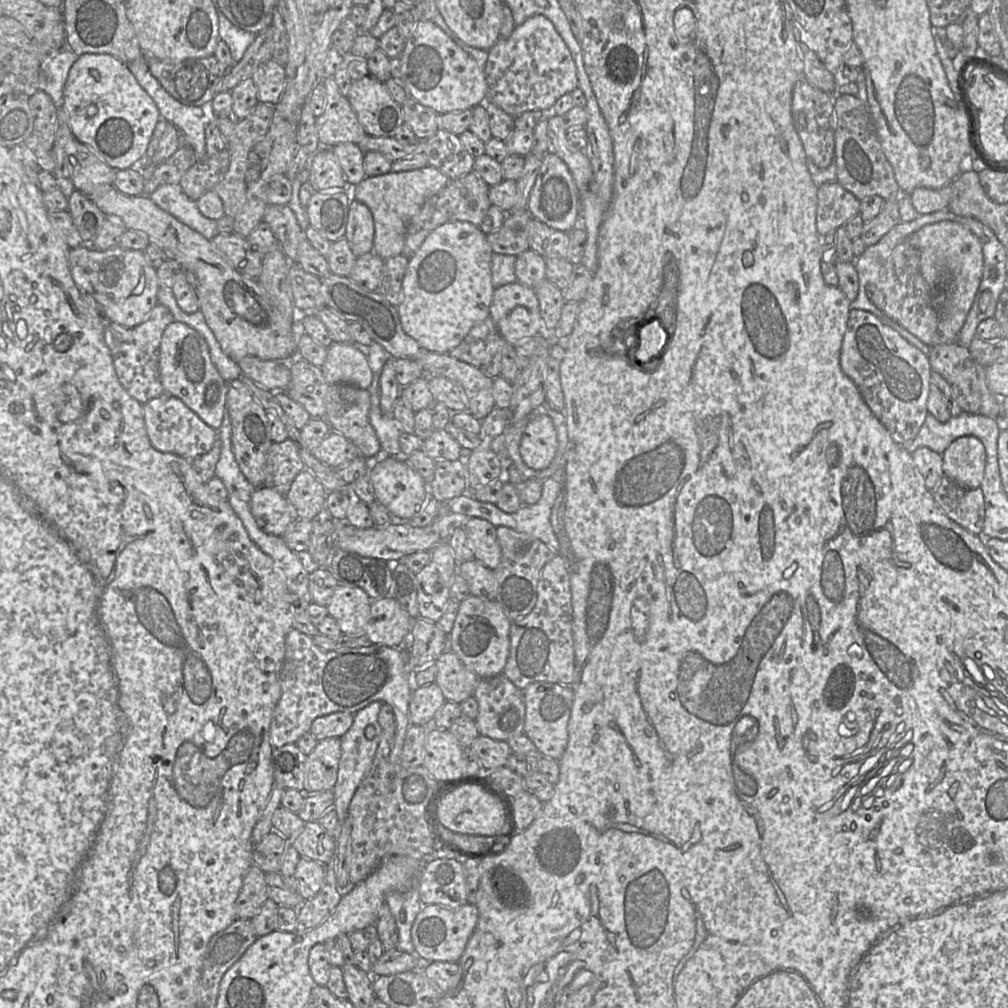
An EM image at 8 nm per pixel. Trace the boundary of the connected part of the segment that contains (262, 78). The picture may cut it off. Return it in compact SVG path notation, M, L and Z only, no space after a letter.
M270 59L259 65L250 78L256 86L259 102L266 104L279 102L286 86L284 65Z

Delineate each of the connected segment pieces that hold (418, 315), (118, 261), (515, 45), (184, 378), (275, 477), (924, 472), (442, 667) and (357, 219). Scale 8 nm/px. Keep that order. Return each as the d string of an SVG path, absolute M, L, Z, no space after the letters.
M452 221L445 223L432 231L419 250L409 259L408 267L402 283L403 301L397 307L397 311L403 331L413 338L422 350L448 354L463 341L475 325L490 317L490 306L495 291L491 275L491 259L493 253L494 252L487 241L487 235L482 232L478 226L465 221Z
M90 245L71 249L69 268L79 290L92 296L102 307L102 316L108 321L126 328L141 324L151 309L158 304L160 289L156 269L144 258L143 252L120 246L105 251L96 251Z
M542 15L516 26L508 38L500 38L487 52L483 70L487 100L513 118L528 111L547 111L560 97L578 87L571 53L553 24Z
M177 321L165 328L159 347L159 372L164 393L181 400L214 430L220 428L226 412L227 383L218 373L208 345L197 331Z
M292 439L273 442L267 454L267 476L263 486L275 489L285 496L295 477L305 469L298 445Z
M917 448L910 452L913 462L922 476L925 486L939 509L952 521L963 528L979 533L984 520L984 506L980 489L970 489L949 480L943 471L942 454L926 448Z
M450 649L442 652L434 662L435 682L447 701L461 703L472 697L480 678L465 667Z
M352 200L344 239L357 258L373 252L374 233L371 211L366 205Z

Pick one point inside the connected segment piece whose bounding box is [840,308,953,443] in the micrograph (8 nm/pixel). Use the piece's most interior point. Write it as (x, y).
(893, 377)

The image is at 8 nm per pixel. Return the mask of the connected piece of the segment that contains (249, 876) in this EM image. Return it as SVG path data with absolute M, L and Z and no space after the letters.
M252 865L245 873L236 900L238 918L251 920L269 898L265 875L265 872L256 865Z

